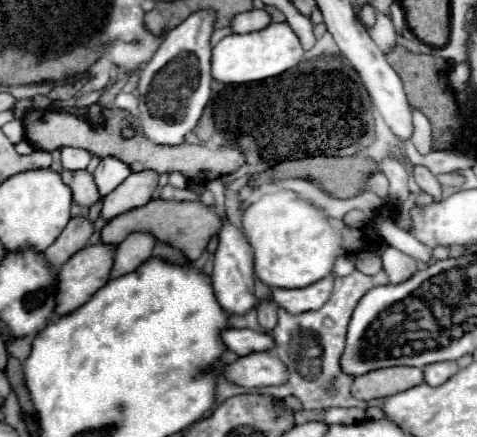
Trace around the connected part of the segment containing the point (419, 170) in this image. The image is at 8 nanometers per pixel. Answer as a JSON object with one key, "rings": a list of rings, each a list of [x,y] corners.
{"rings":[[[416,165],[414,167],[414,179],[416,183],[420,185],[422,191],[426,191],[428,195],[434,197],[434,201],[442,201],[442,189],[440,189],[440,183],[436,181],[436,177],[422,165]]]}

